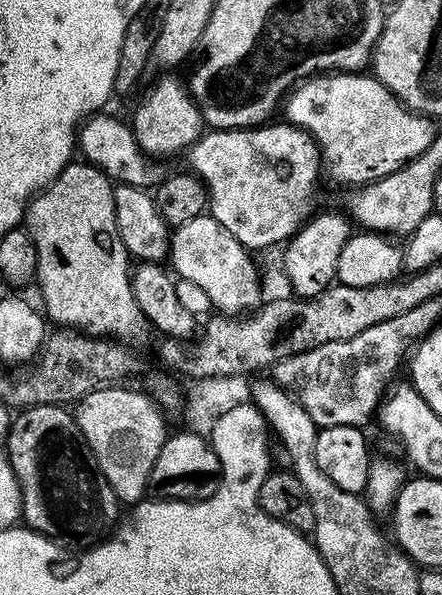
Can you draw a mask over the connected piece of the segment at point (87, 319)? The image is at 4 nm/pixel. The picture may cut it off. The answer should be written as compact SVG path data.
M72 160L68 162L65 169L57 176L57 180L40 190L30 202L27 203L27 213L25 215L25 229L28 236L33 240L33 248L37 248L37 287L39 286L39 294L43 297L42 309L45 311L46 317L56 322L56 327L70 328L75 332L111 332L107 330L148 330L152 329L151 321L144 316L141 308L137 304L137 300L133 296L133 288L131 287L131 271L133 269L133 259L127 253L125 244L121 240L121 232L117 230L117 212L113 208L113 196L115 195L115 186L112 179L108 178L103 171L92 166L86 160Z

